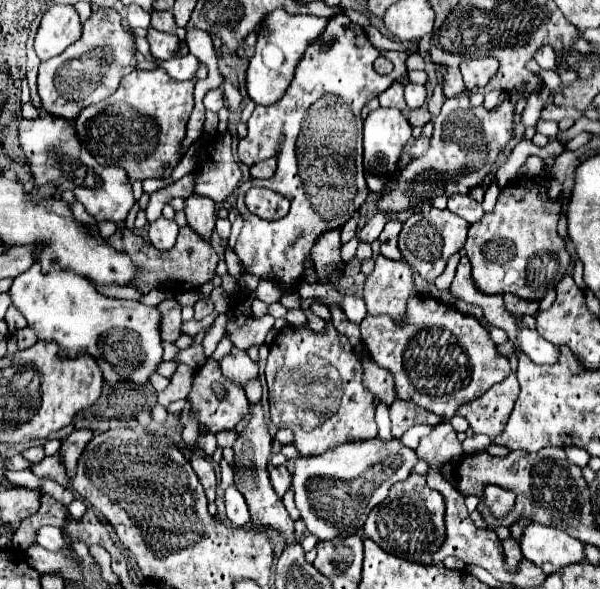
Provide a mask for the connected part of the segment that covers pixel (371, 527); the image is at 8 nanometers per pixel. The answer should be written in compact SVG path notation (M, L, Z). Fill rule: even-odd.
M412 473L406 481L390 489L390 497L370 511L370 517L364 525L364 537L372 539L386 553L396 557L430 565L432 551L442 545L444 537L444 501L442 495L426 485L424 475Z

